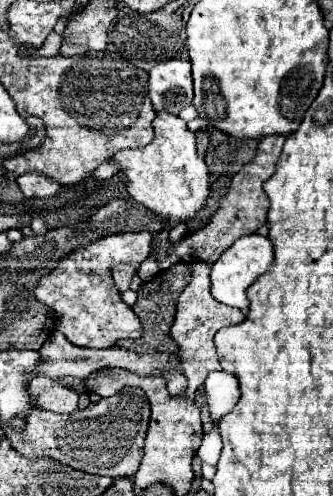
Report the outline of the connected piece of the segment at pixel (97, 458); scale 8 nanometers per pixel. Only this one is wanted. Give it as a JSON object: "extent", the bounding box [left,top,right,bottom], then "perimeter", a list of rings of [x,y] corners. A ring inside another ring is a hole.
{"extent":[8,389,150,477],"perimeter":[[[124,389],[108,399],[90,403],[86,409],[74,413],[52,413],[44,409],[30,409],[30,419],[26,419],[26,435],[8,435],[18,449],[28,459],[48,457],[70,465],[72,469],[106,475],[106,477],[132,477],[138,471],[144,435],[148,429],[150,405],[142,389]]]}

